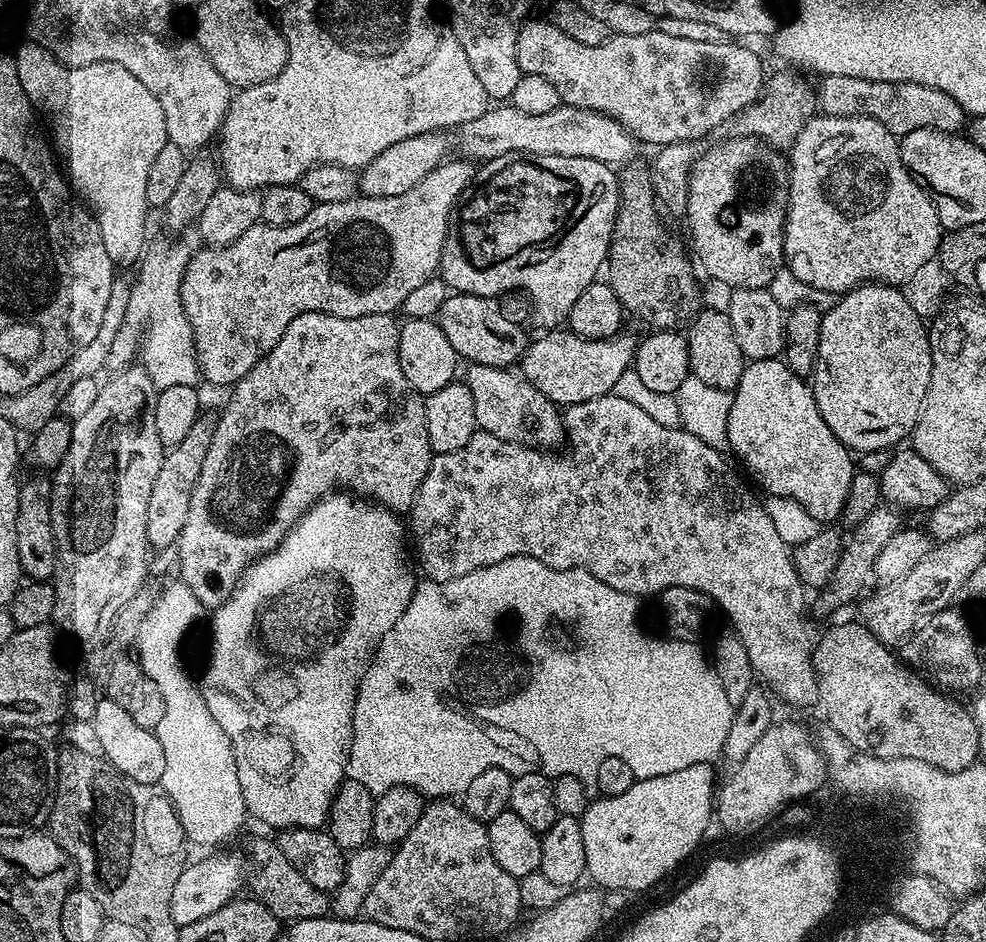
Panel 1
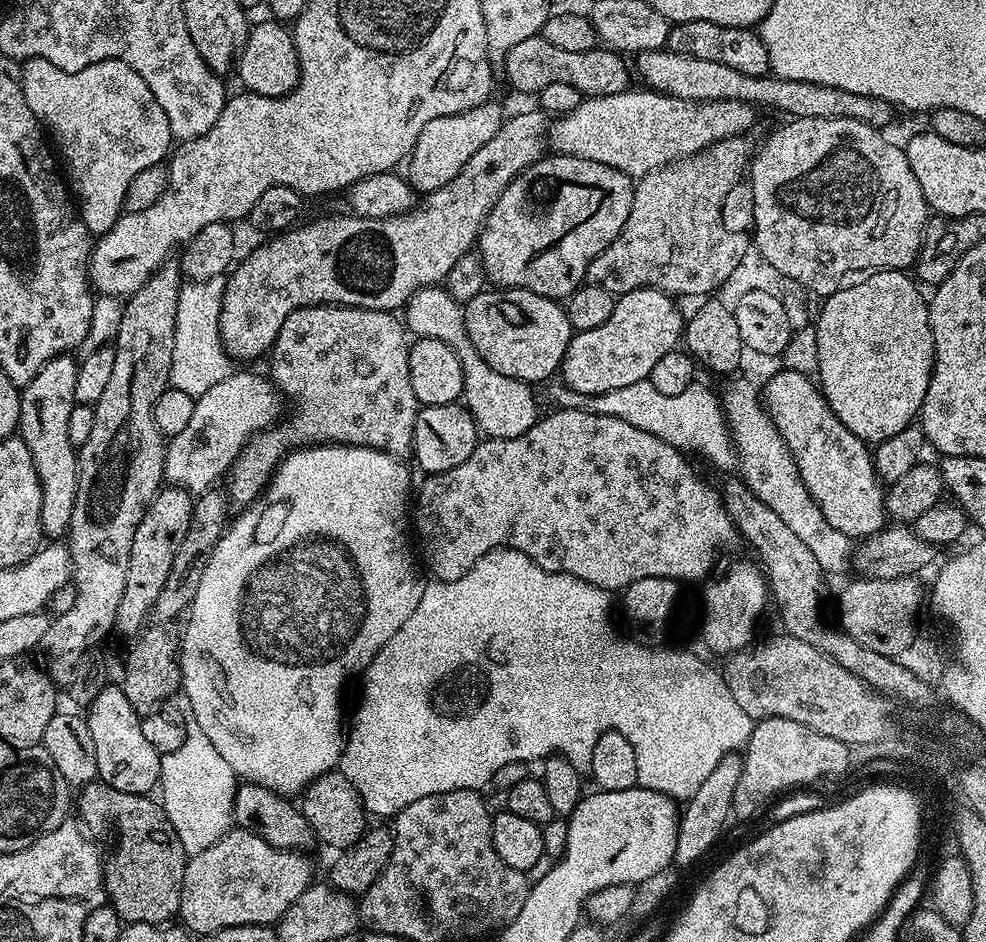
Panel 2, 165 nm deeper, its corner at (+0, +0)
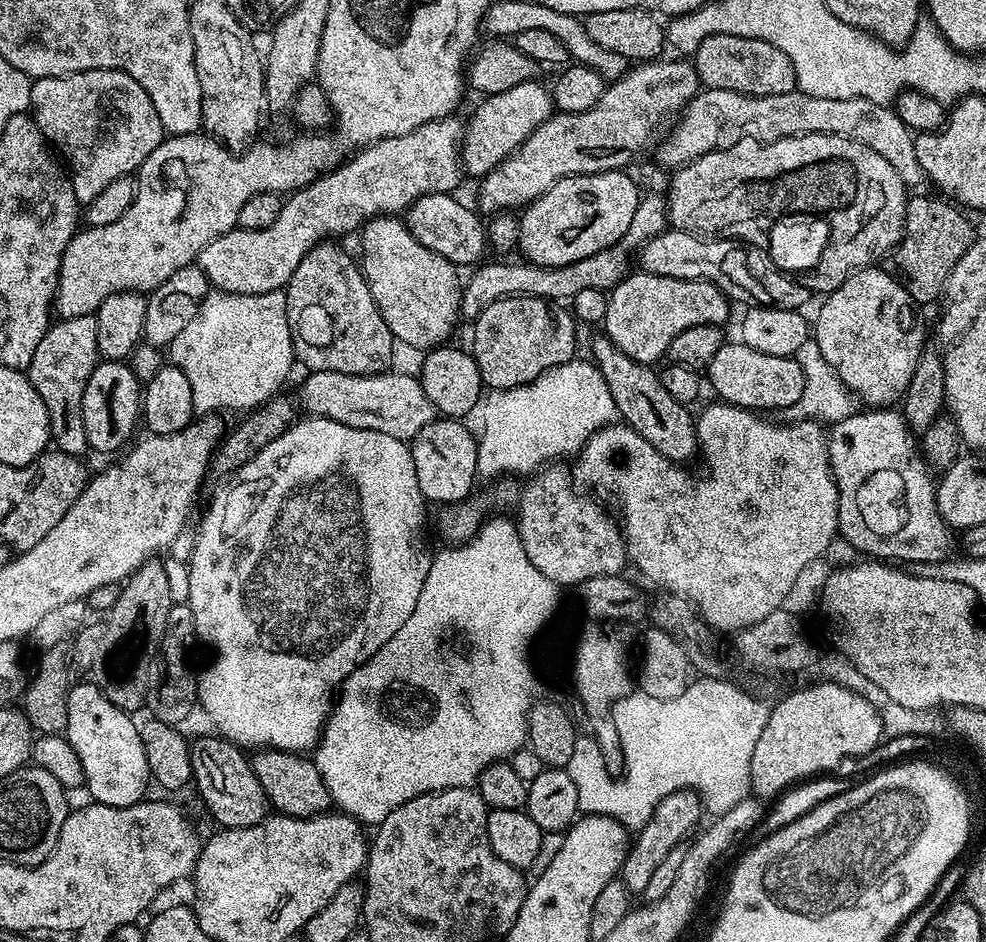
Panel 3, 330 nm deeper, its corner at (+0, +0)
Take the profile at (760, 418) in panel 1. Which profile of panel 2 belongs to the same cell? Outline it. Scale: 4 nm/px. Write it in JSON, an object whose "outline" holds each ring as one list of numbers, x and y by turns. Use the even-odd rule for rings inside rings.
{"outline":[[787,370,779,371,762,384,762,405,774,422,778,434,786,442,806,490,814,498,818,510,826,514,826,522,830,522,834,530,842,530,842,534,849,538,875,536,886,524,886,488,877,473,869,445,850,434,850,430,846,430,846,426,838,422,834,410,830,410,826,402,824,393,813,381,812,384,808,381,811,379,807,375]]}

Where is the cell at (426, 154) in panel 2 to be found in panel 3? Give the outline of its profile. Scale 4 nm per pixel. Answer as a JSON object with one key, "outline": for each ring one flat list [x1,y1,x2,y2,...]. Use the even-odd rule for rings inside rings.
{"outline":[[524,80,518,86,510,86,510,90,502,90,502,94,484,96,481,101,473,110,472,117,467,117,462,145,463,171,475,178,483,178,493,172,554,112,551,91,545,85,543,88,536,80]]}

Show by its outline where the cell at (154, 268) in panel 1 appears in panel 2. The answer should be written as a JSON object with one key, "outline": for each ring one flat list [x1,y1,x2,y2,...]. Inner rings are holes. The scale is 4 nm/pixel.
{"outline":[[215,276,209,280,194,280,185,283,180,289,178,318,174,330,174,358,170,366,170,384,171,387,183,390,185,394,191,396,198,397,206,394,210,386,218,386,222,378,232,375,234,371,234,361,225,350,224,343,220,341,220,307,224,297,224,286,225,281]]}

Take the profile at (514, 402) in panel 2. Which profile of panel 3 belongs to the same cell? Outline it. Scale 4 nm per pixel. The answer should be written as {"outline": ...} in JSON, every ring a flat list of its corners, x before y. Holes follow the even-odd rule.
{"outline":[[392,214,376,216,369,220,363,228,359,229,360,236,360,256,358,252,358,263,360,271,364,273,364,280,370,286,370,294,374,298,374,302,378,306,378,310,382,314,382,318,386,322,386,326,390,326,393,337,397,341,400,340,404,344,409,344,412,348,424,348,423,350,431,350,437,346,443,345,452,336,452,331,456,328,456,323,462,320,460,314,460,294,462,291,462,276,459,276,457,265,451,264,446,258,442,258,442,254,434,254,434,250,426,250,426,246,422,246,422,242,418,242,418,238,414,238,414,234,410,234,407,223,403,219,397,218]]}

